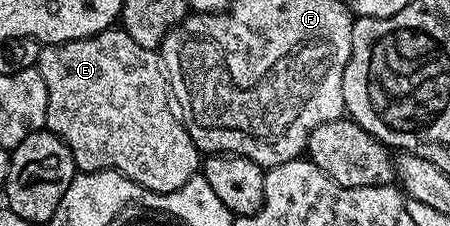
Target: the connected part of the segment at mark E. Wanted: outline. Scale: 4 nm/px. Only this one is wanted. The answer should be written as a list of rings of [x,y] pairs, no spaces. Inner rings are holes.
[[[110,28],[90,38],[80,38],[74,42],[65,42],[61,45],[42,45],[41,55],[37,58],[36,69],[40,70],[43,80],[47,84],[45,129],[52,134],[59,135],[65,141],[78,171],[106,172],[105,170],[118,170],[123,177],[130,178],[135,185],[141,186],[137,188],[151,194],[175,194],[184,191],[188,187],[185,185],[192,180],[193,173],[196,170],[198,173],[203,162],[203,154],[185,130],[184,122],[180,121],[175,113],[175,106],[171,101],[169,79],[165,77],[165,68],[161,65],[161,56],[157,50],[148,50],[143,48],[143,44],[135,44],[135,40],[131,40],[131,36],[125,30]]]

